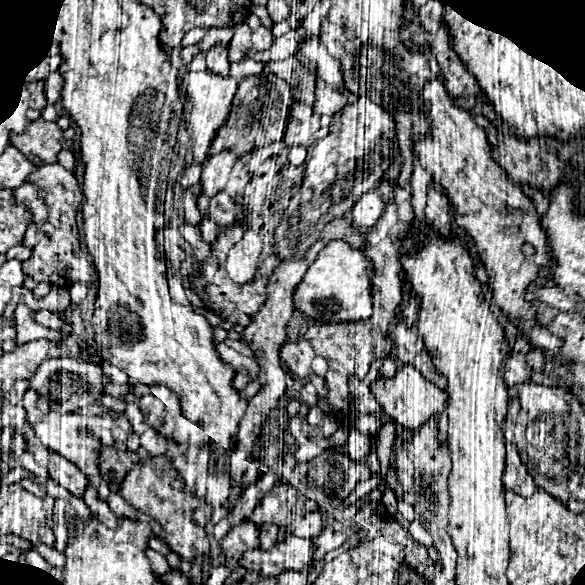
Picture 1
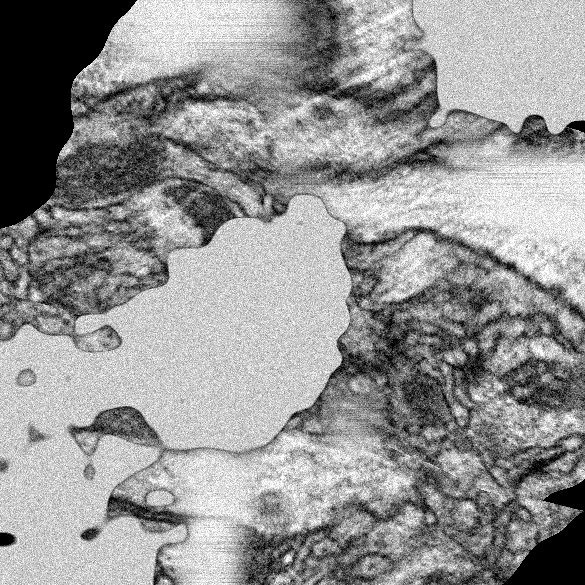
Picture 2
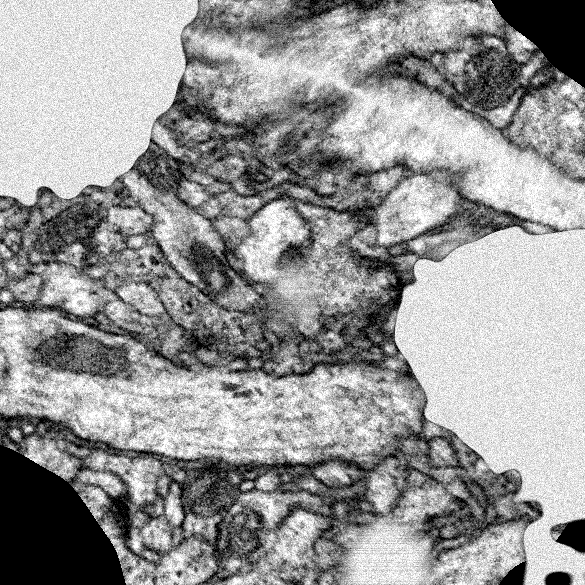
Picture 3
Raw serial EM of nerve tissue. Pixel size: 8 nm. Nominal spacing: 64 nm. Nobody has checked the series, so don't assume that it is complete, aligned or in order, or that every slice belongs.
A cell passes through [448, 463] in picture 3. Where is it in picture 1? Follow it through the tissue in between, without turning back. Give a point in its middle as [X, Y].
[243, 535]

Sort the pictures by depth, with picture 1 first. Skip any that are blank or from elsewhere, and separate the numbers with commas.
1, 2, 3

